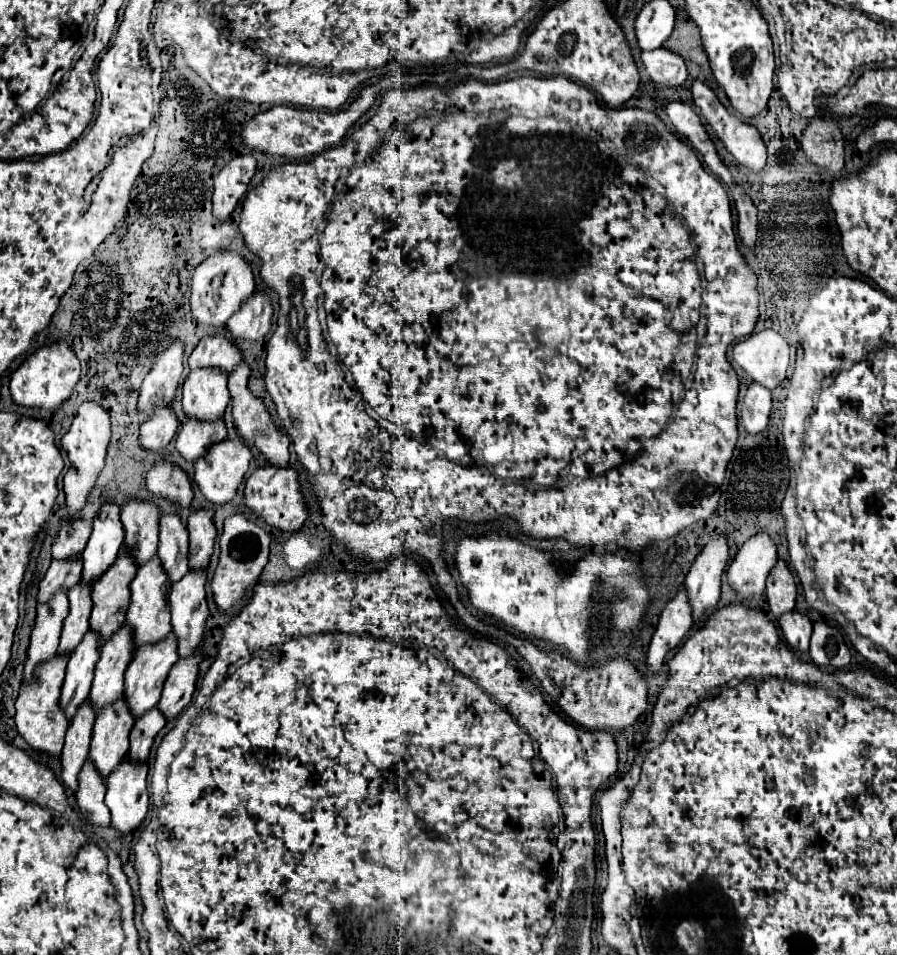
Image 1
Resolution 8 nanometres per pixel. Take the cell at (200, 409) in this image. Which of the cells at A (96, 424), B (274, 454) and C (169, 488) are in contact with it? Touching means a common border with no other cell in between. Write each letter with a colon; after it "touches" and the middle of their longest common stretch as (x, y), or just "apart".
A: apart
B: touches (228, 388)
C: apart

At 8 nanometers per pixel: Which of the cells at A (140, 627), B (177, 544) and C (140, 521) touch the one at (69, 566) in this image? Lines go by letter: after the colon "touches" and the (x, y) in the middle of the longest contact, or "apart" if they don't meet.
A: apart
B: apart
C: apart

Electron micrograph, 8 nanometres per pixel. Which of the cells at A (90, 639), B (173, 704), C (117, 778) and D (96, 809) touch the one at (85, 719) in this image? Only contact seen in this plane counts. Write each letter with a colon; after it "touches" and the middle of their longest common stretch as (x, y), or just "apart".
A: touches (77, 709)
B: apart
C: apart
D: touches (80, 772)

